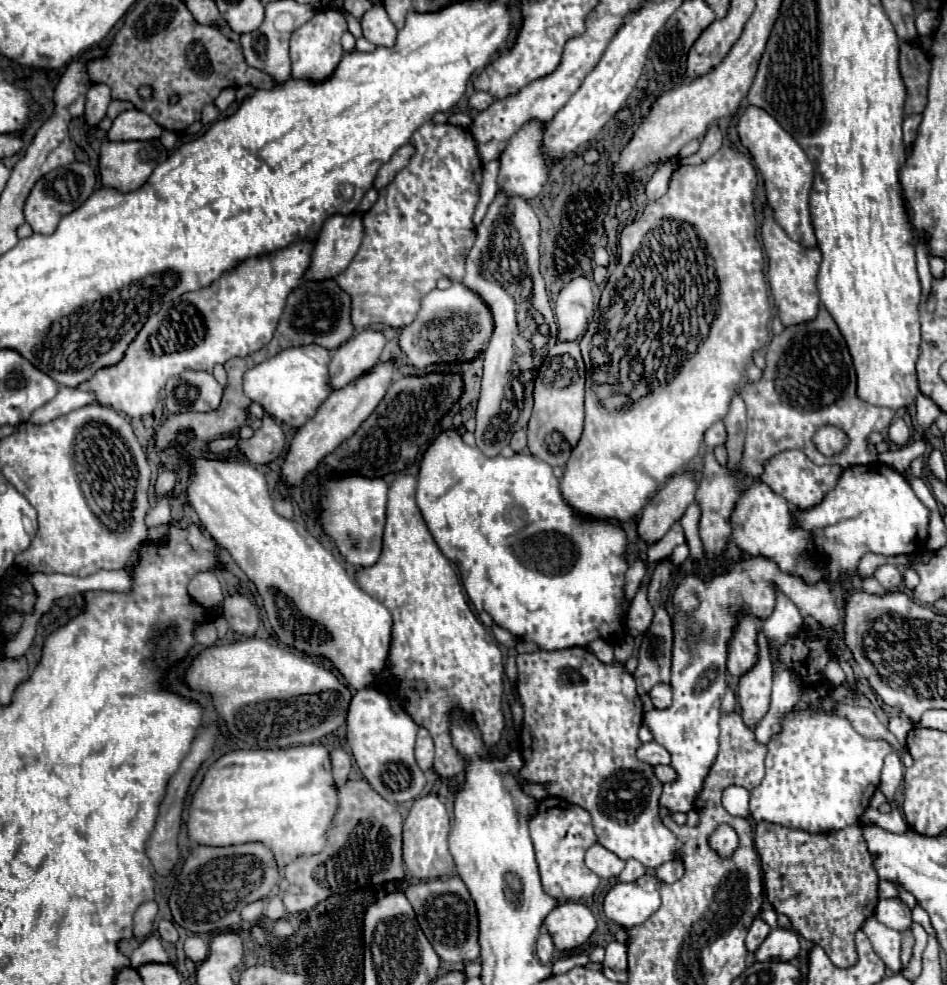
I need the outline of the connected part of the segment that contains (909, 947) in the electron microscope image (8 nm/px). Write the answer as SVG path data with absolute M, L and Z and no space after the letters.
M911 929L901 931L901 965L907 967L913 955L913 945L915 945L915 937L911 933Z

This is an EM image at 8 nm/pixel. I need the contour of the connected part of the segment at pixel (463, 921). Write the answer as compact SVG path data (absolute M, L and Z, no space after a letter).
M461 877L431 879L419 885L409 885L405 889L407 899L411 901L419 927L433 945L435 953L447 963L469 963L479 957L479 919L475 901L471 899Z

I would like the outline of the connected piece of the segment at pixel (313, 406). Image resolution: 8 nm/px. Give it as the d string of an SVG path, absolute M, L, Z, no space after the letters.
M303 345L291 347L277 353L271 359L251 367L243 375L243 391L245 395L259 403L271 417L291 427L301 427L315 415L319 405L329 397L331 387L327 379L327 365L329 365L329 351L321 345Z

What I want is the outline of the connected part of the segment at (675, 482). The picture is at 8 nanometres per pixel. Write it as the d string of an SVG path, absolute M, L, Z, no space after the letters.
M691 473L671 477L661 491L657 491L647 507L643 509L641 521L637 523L637 535L645 545L655 545L663 535L677 523L689 503L695 499L697 483Z

